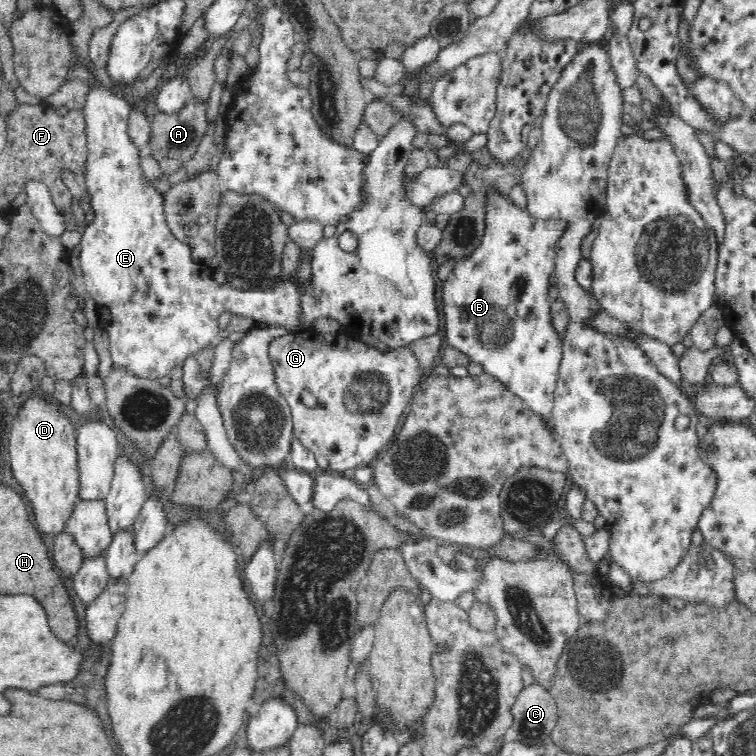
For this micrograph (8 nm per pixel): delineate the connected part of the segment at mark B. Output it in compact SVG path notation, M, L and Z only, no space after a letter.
M490 193L486 198L486 212L485 212L485 233L484 239L477 249L474 249L474 256L461 258L455 268L451 271L445 280L442 281L442 286L438 286L438 317L442 318L442 336L441 342L443 345L458 349L462 354L468 357L468 362L482 364L484 373L494 377L495 380L500 381L506 385L506 389L514 393L538 420L542 421L542 426L546 432L550 433L552 437L555 436L553 430L553 423L551 422L551 414L554 404L554 390L557 384L558 370L561 365L563 357L563 339L561 331L561 319L554 305L549 300L548 292L550 290L550 274L555 270L555 246L566 232L568 222L566 220L544 220L543 218L532 218L529 215L528 208L522 210L517 204L512 201L509 195L498 195L498 193Z

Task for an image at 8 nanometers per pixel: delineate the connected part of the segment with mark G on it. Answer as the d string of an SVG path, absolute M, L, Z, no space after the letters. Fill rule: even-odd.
M312 326L294 333L288 332L272 341L269 357L274 365L280 394L291 408L295 438L314 453L322 471L337 474L366 467L387 449L394 439L394 430L398 430L398 418L406 414L406 406L410 406L417 386L426 375L421 368L422 362L409 346L390 348L384 352L359 341L348 331L335 335L322 334ZM303 389L311 391L318 400L318 406L307 407L302 403L300 397Z

